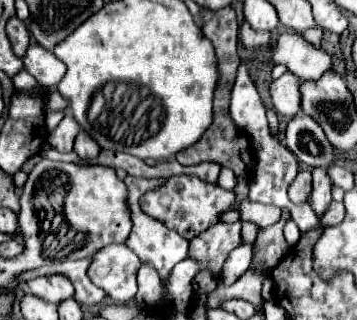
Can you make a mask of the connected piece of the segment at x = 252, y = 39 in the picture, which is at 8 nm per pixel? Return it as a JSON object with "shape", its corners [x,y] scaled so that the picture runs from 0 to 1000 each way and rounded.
{"shape":[[[692,66],[675,72],[675,134],[692,153],[714,153],[714,147],[748,141],[754,122],[759,122],[754,97],[714,97],[714,91],[703,91],[703,78]]]}

